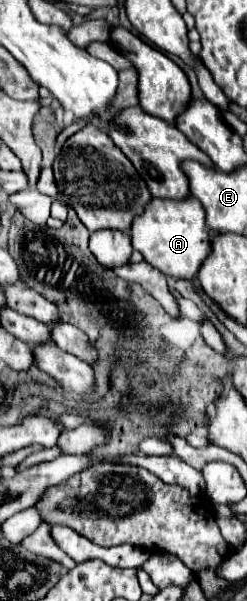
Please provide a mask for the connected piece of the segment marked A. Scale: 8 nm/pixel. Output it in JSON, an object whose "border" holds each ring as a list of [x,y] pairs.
{"border":[[[193,195],[179,201],[151,197],[151,201],[145,205],[145,211],[131,223],[131,239],[133,249],[137,249],[151,267],[175,279],[191,279],[211,251],[211,235],[205,225],[205,211]]]}

